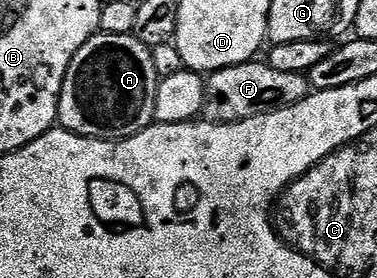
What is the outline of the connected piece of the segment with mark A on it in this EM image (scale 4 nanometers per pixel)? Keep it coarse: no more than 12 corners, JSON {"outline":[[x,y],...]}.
{"outline":[[98,33],[65,74],[57,123],[116,141],[153,126],[151,48]]}

